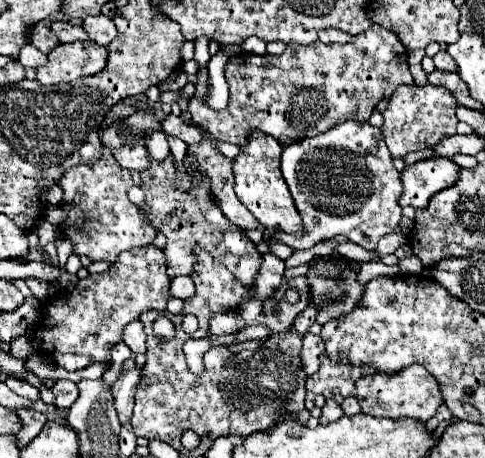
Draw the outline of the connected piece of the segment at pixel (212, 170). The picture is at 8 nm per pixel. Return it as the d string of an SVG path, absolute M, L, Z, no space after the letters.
M204 138L202 142L188 148L188 154L194 158L194 166L200 174L210 180L210 194L224 212L224 216L242 230L256 230L260 224L254 214L238 200L234 192L234 172L232 162L220 150L216 140Z

